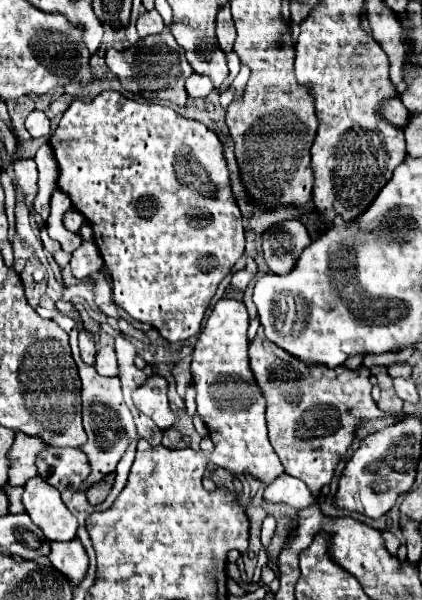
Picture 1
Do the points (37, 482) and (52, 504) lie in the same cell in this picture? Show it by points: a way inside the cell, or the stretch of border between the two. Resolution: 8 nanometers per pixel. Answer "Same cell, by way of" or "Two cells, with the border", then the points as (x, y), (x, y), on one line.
Same cell, by way of (45, 493)

